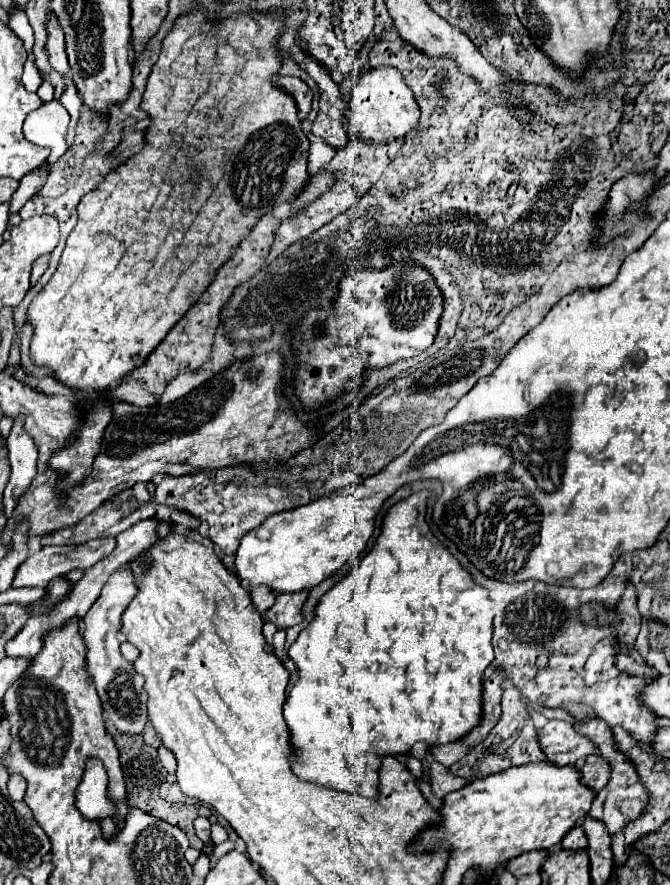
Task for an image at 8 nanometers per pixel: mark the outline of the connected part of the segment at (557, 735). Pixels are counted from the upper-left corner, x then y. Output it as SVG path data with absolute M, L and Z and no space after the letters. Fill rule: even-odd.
M548 721L542 729L538 729L536 737L546 759L558 767L564 765L564 761L576 761L598 753L588 737L574 731L568 721Z

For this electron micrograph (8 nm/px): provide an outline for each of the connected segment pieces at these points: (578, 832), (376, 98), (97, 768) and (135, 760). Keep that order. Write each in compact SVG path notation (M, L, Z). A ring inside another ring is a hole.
M576 827L576 829L568 831L566 837L564 837L564 841L560 845L562 845L562 849L568 849L568 851L584 851L586 849L584 829L582 827Z
M378 67L368 69L358 77L356 86L349 99L348 121L364 139L372 139L378 145L386 145L390 139L406 135L418 125L420 107L412 97L412 89L404 83L402 73L396 67Z
M92 757L86 761L82 781L76 789L76 809L88 821L102 821L106 817L116 817L118 809L108 799L108 775L100 759Z
M106 723L106 729L112 735L118 751L120 751L120 765L122 765L122 771L124 771L124 781L126 781L126 791L128 791L128 805L130 807L136 807L136 809L142 809L144 813L148 813L148 815L152 815L156 819L162 819L162 821L166 821L170 825L180 827L188 835L190 847L194 847L194 849L200 851L204 847L204 843L196 837L194 827L192 827L192 821L198 815L210 815L212 811L208 807L204 807L204 805L186 805L186 803L168 803L168 801L164 801L158 795L158 787L166 779L166 769L162 767L162 763L158 759L158 751L154 747L146 745L142 741L142 735L120 733L118 729L114 729L112 723Z

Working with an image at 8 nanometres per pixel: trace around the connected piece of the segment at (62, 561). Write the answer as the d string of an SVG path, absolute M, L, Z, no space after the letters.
M100 537L100 539L92 539L84 545L62 545L62 547L42 547L38 553L34 553L32 557L26 559L26 563L20 565L20 569L16 571L16 581L12 583L12 587L46 587L52 579L62 577L74 569L90 569L92 565L96 565L100 559L108 557L116 547L116 537Z

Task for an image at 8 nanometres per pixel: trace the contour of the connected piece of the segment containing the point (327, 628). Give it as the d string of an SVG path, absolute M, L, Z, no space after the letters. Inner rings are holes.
M420 491L410 495L408 499L396 503L382 523L382 533L372 547L372 551L353 567L347 575L338 581L318 603L314 621L298 635L298 639L292 643L288 657L296 663L300 677L294 683L294 687L288 693L286 705L284 705L284 719L290 731L290 745L292 745L292 771L304 779L320 783L328 789L346 791L358 797L374 799L378 797L378 769L384 757L392 755L408 755L412 745L416 741L424 741L428 749L442 743L454 743L460 737L468 735L470 729L474 729L480 723L482 717L482 677L488 665L494 661L494 649L492 649L492 603L488 601L488 591L472 581L472 577L460 567L460 563L454 559L454 555L440 545L440 541L432 535L424 515L426 515L426 501L430 497L430 491Z

